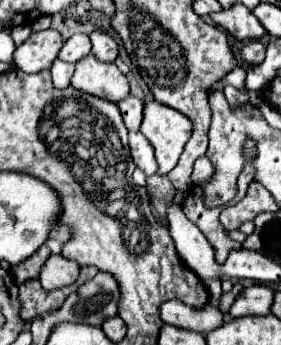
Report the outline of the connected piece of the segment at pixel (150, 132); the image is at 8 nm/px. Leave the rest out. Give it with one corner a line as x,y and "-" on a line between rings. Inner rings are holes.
150,101
144,105
144,121
140,131
154,147
158,173
166,175
176,167
180,153
192,135
192,121
168,105

